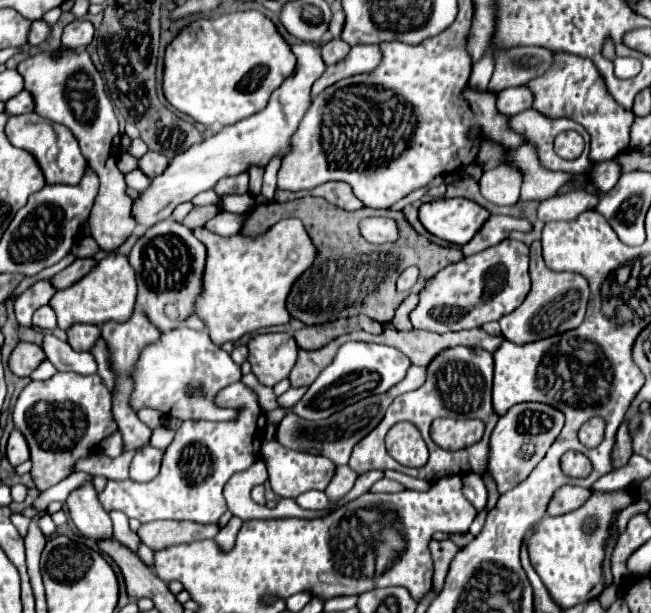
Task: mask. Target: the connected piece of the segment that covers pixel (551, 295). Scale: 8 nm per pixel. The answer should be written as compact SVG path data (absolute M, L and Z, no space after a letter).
M532 250L530 258L530 278L532 278L532 290L526 296L526 300L510 314L500 318L502 336L514 344L528 344L534 340L548 338L552 334L560 334L566 330L572 330L582 324L586 302L588 302L588 282L584 276L576 272L554 272L546 268L540 250Z

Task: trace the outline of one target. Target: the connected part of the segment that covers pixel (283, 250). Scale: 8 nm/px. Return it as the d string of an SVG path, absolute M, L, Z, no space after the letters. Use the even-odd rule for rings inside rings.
M298 218L280 220L260 236L222 238L206 228L192 230L206 246L208 260L204 270L204 296L196 300L196 314L206 322L214 344L236 342L244 334L292 320L286 310L288 294L294 282L314 264L318 250ZM292 250L292 260L288 258Z

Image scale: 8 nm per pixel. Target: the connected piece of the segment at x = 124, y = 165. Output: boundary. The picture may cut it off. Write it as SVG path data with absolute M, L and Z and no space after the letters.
M124 152L124 154L120 156L120 160L118 160L118 168L120 168L124 174L128 174L130 170L138 168L138 158L132 156L132 154L128 154L128 152Z

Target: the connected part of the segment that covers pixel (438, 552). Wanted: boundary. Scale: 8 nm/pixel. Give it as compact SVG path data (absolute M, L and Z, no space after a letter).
M430 542L430 554L434 560L434 584L436 584L436 592L440 592L442 584L444 584L444 576L448 572L448 564L454 558L454 554L458 552L458 546L452 542Z

